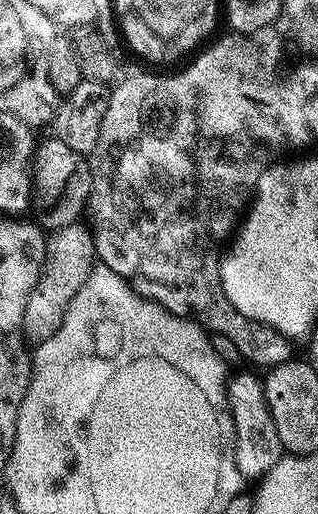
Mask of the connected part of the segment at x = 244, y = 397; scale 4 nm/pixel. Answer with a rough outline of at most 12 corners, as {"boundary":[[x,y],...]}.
{"boundary":[[252,370],[223,395],[242,480],[282,462],[283,448]]}

